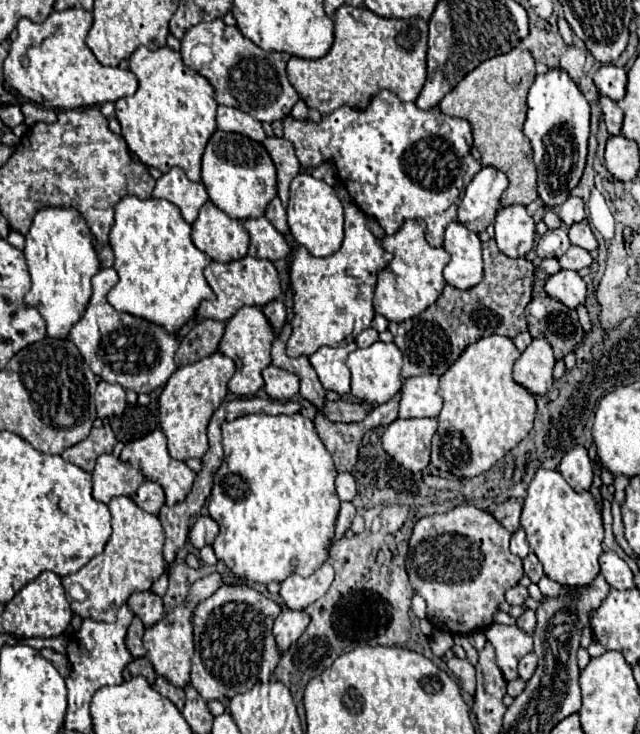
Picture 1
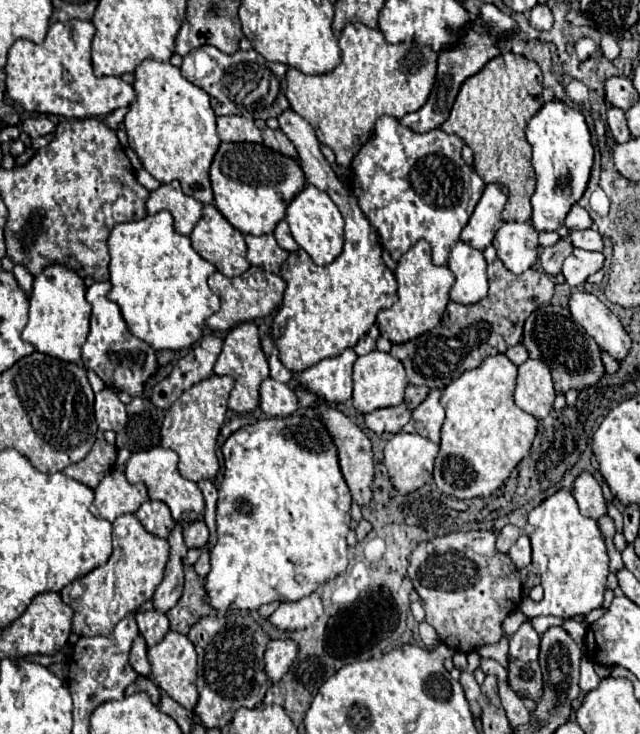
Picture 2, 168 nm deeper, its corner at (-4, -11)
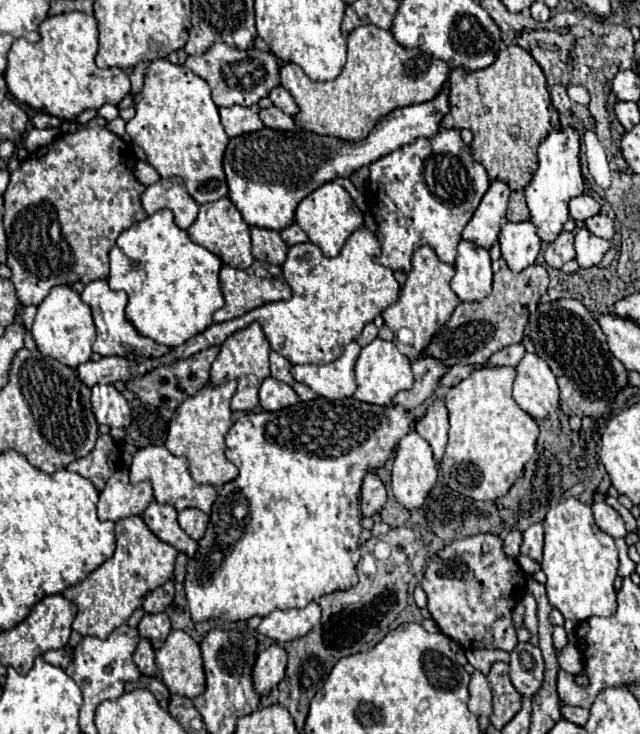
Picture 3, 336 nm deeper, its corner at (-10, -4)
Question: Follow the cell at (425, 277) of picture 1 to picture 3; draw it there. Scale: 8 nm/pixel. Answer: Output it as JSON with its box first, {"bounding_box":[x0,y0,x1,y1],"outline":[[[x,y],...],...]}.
{"bounding_box":[382,246,460,362],"outline":[[[428,246],[418,248],[412,256],[412,270],[408,272],[408,280],[406,280],[402,292],[400,292],[400,298],[382,312],[384,324],[394,334],[400,328],[410,328],[414,332],[414,342],[410,346],[402,346],[400,342],[396,342],[398,350],[410,362],[416,362],[416,360],[424,358],[424,350],[428,348],[432,336],[442,328],[442,324],[452,316],[454,308],[460,304],[460,298],[450,288],[452,276],[454,276],[454,266],[440,262],[436,252],[432,252],[432,248],[428,248]]]}

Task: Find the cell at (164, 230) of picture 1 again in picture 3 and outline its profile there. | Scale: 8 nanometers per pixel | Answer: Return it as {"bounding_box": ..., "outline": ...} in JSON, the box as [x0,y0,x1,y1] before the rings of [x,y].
{"bounding_box":[106,210,224,346],"outline":[[[160,210],[118,236],[114,248],[110,250],[110,274],[106,282],[112,290],[124,290],[128,294],[126,318],[130,320],[130,324],[136,328],[138,334],[152,338],[156,344],[182,346],[192,336],[204,332],[212,324],[212,314],[224,306],[218,282],[220,268],[222,262],[218,256],[194,244],[188,238],[186,230],[174,224],[174,216],[170,210]]]}

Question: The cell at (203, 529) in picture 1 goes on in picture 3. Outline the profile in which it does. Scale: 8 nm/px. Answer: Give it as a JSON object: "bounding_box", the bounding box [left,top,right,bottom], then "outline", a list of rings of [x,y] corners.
{"bounding_box":[178,508,208,540],"outline":[[[186,508],[178,512],[178,524],[192,540],[200,540],[200,536],[204,536],[204,528],[208,526],[208,514],[198,508]]]}

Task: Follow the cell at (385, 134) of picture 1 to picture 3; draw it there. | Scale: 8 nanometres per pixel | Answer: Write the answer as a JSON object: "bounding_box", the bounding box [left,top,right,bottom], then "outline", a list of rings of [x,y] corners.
{"bounding_box":[368,130,490,272],"outline":[[[440,130],[432,138],[420,138],[372,162],[370,180],[368,180],[368,204],[378,222],[378,240],[382,246],[382,254],[378,258],[380,264],[390,270],[408,272],[412,268],[410,260],[414,250],[418,250],[424,244],[434,248],[442,262],[454,264],[456,246],[462,240],[460,234],[464,226],[470,222],[488,186],[490,186],[490,180],[484,172],[484,166],[472,158],[472,152],[462,142],[458,130]]]}

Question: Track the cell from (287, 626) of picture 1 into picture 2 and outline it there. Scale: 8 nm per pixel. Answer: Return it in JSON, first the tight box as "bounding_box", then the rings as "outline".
{"bounding_box":[266,639,298,683],"outline":[[[272,639],[266,647],[266,673],[270,681],[276,683],[286,675],[290,663],[298,653],[298,643],[294,639]]]}

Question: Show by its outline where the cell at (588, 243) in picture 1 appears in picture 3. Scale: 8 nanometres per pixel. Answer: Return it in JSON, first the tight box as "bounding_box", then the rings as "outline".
{"bounding_box":[586,214,614,240],"outline":[[[596,214],[596,216],[588,218],[586,228],[592,234],[596,234],[600,238],[606,238],[606,240],[612,240],[612,236],[614,236],[614,222],[612,222],[612,218],[608,218],[604,214]]]}

